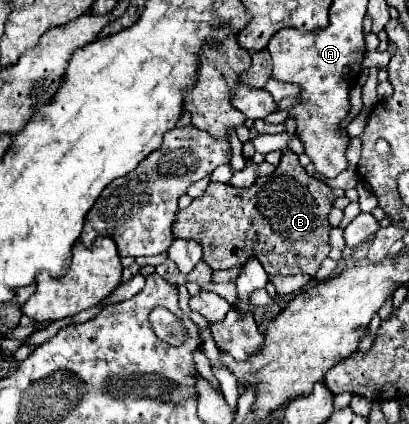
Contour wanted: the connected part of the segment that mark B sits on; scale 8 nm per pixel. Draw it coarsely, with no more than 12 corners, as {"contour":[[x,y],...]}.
{"contour":[[294,152],[250,188],[210,182],[178,212],[212,270],[256,256],[314,276],[332,188]]}

